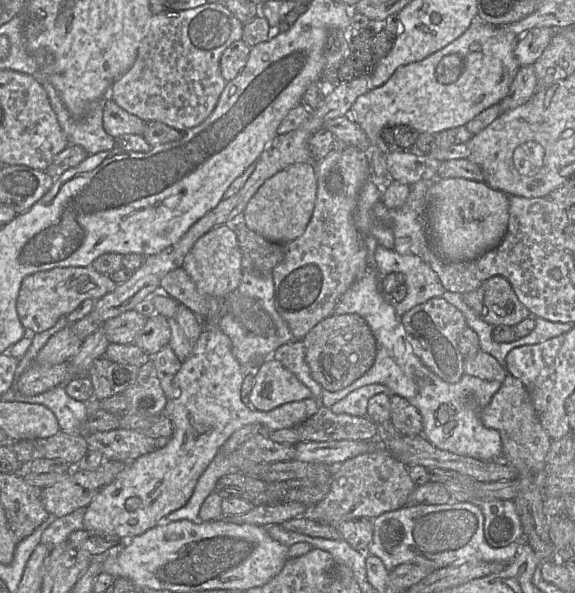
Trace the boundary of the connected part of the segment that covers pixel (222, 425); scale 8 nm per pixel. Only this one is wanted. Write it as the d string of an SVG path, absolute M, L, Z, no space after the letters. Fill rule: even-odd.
M220 318L204 319L202 332L191 355L182 362L174 377L174 388L180 390L180 396L168 399L163 413L173 422L174 433L170 441L164 447L157 448L127 464L112 483L105 486L92 499L85 509L84 530L116 535L124 542L145 533L166 521L169 513L180 509L189 501L200 476L235 431L249 424L262 425L268 431L293 429L319 410L321 405L314 398L286 403L268 412L248 408L241 400L245 369L234 357L231 341L220 329L219 320Z

